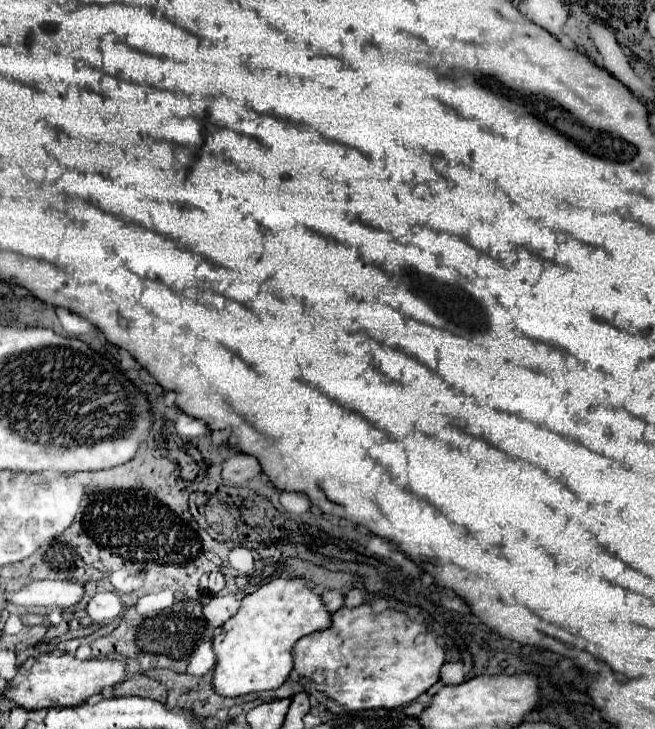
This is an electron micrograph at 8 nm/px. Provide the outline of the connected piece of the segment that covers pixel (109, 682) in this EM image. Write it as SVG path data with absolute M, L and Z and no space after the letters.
M39 654L37 658L27 658L19 666L15 678L11 678L5 688L5 700L11 700L15 706L25 710L77 706L83 700L101 694L103 688L111 688L121 680L125 680L125 664L117 660L79 660L71 654Z

